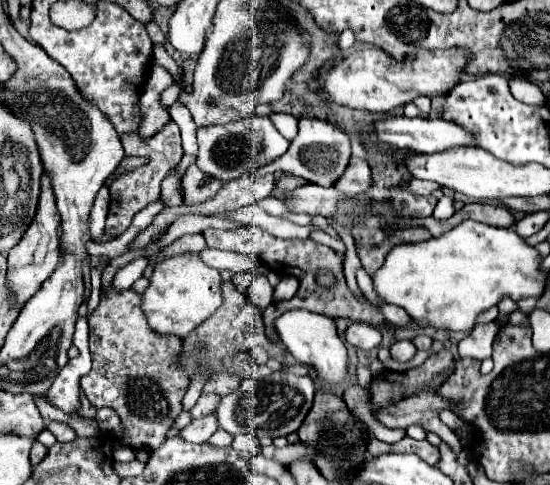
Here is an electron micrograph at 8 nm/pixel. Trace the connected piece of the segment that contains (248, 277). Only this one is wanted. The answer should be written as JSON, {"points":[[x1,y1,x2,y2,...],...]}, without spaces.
{"points":[[237,273,237,275,233,275,233,283,235,283,237,291,247,293,247,289,249,289,253,277,255,277,255,273]]}

